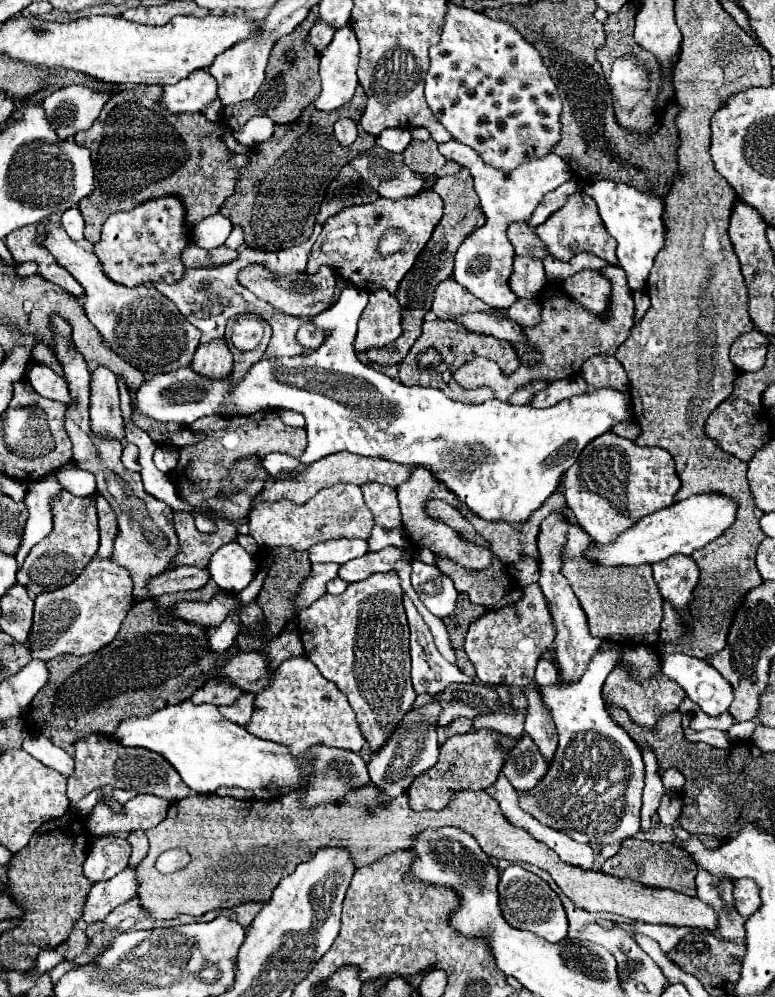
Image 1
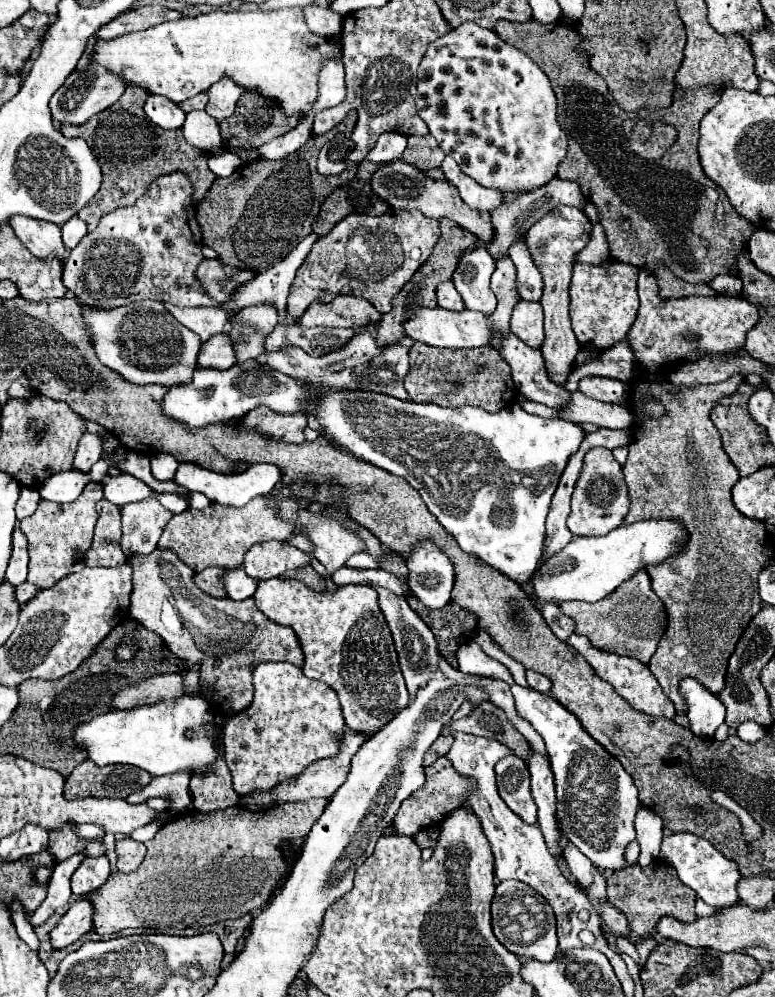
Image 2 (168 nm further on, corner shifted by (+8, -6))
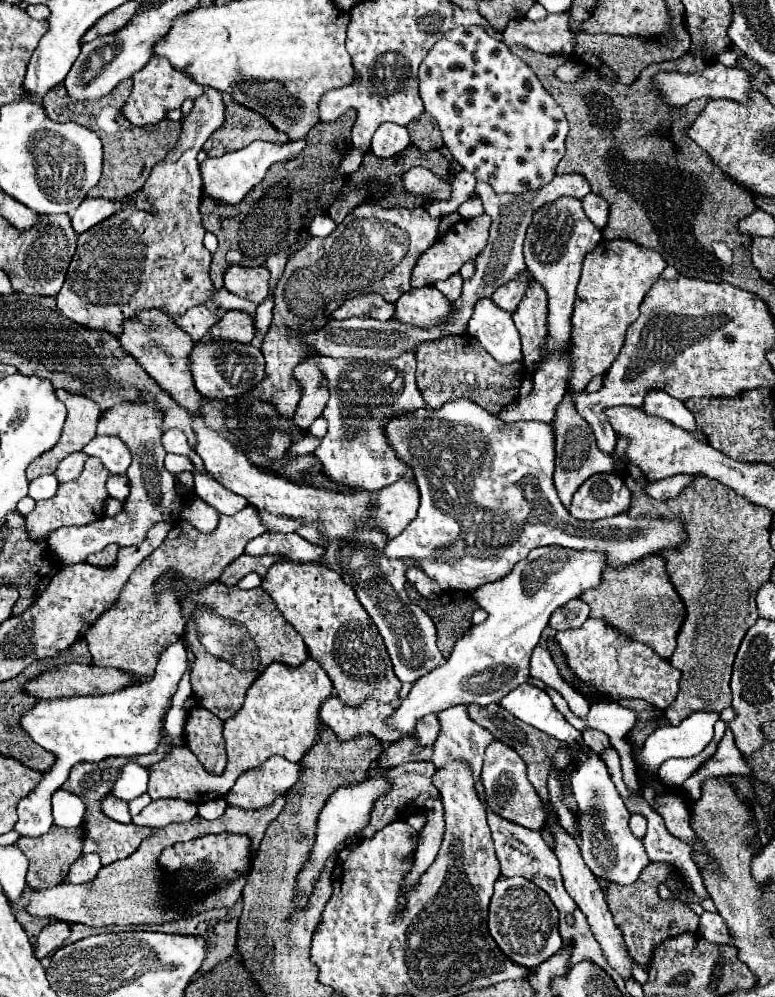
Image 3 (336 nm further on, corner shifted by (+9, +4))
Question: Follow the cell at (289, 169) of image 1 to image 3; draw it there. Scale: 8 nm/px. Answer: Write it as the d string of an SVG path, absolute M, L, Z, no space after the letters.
M346 111L332 123L316 123L306 137L304 151L292 161L274 163L268 169L266 177L238 205L216 203L210 197L202 199L200 213L204 227L206 231L218 237L218 249L212 255L210 265L210 277L216 289L224 287L223 275L228 265L226 251L230 247L242 249L240 243L248 243L244 245L244 265L248 267L264 265L272 253L286 251L290 245L294 245L298 235L310 227L316 215L328 211L346 179L336 173L342 161L342 153L334 153L334 143L340 137L344 137L346 141L350 139L354 119L356 111Z

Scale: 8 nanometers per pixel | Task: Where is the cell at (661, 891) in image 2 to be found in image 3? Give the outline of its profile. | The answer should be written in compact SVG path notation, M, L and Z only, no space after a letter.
M648 863L636 883L632 885L620 885L620 883L610 883L608 885L608 907L610 913L614 915L614 923L620 927L628 953L634 961L640 965L648 967L648 959L652 955L652 947L660 943L662 939L668 939L672 935L678 935L680 931L698 931L698 915L684 903L680 897L670 897L662 899L658 895L660 883L666 883L672 893L680 893L684 889L682 881L678 879L676 871L668 863Z

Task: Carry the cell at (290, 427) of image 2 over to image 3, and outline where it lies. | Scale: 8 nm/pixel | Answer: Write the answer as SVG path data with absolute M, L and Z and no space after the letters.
M302 363L294 369L294 379L302 385L302 397L294 413L294 423L306 431L316 417L320 417L328 401L328 383L314 363Z

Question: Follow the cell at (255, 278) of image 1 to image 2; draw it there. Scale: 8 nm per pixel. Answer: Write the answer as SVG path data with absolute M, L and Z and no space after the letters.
M339 295L333 299L333 303L313 303L299 319L299 325L303 327L365 327L373 321L375 325L381 321L381 315L377 309L365 301L363 297L351 297L351 295Z

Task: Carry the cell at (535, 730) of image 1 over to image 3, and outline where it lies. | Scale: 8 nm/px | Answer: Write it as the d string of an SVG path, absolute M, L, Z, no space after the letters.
M542 801L542 811L546 815L546 829L550 831L552 835L552 841L554 841L554 855L558 857L560 861L560 871L562 871L562 877L564 877L564 887L568 891L568 895L576 901L576 905L582 909L582 913L586 915L590 927L592 927L592 933L594 937L598 939L598 943L602 945L602 951L608 959L608 963L612 963L612 967L616 971L620 971L620 975L624 979L628 979L632 975L632 959L628 957L626 953L626 947L624 947L624 939L620 935L620 929L614 925L612 921L612 913L608 911L608 905L606 905L606 897L604 897L604 891L600 889L598 885L598 879L592 875L592 871L586 867L586 863L582 861L582 855L580 855L580 849L578 849L578 843L562 829L560 821L558 821L558 815L554 813L554 809L550 807L548 801Z

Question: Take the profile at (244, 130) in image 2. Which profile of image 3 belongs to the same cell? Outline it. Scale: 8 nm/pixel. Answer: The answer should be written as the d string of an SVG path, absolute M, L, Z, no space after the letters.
M224 95L226 105L226 119L220 129L212 133L212 137L204 143L204 149L210 157L222 157L230 151L238 151L250 145L256 139L272 141L272 143L286 143L288 135L280 133L266 117L258 111L236 103L230 95Z

